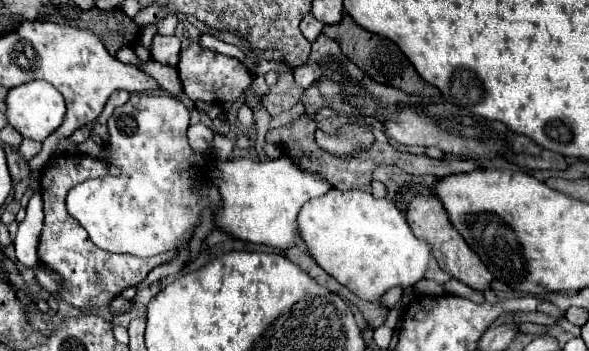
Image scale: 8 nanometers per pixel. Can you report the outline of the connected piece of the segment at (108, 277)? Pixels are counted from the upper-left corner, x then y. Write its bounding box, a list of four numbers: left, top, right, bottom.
[39,154,177,308]

